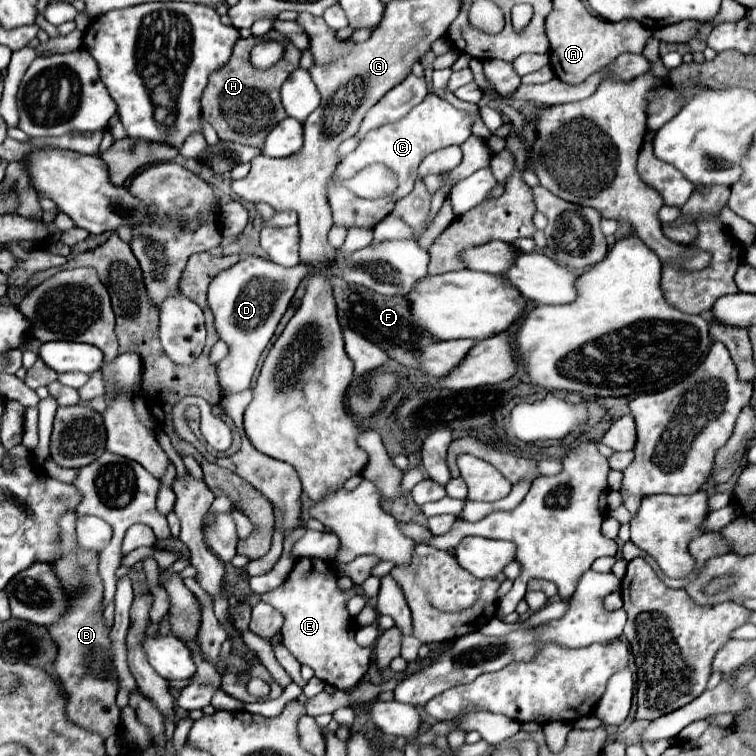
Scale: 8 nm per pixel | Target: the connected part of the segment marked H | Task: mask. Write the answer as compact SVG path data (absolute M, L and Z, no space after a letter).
M251 35L247 39L239 39L233 47L231 59L223 67L211 73L209 83L203 91L203 97L201 97L203 117L213 125L219 139L229 139L229 141L261 147L261 143L265 141L265 135L277 123L281 123L281 119L287 117L281 105L279 89L281 89L281 83L299 67L301 51L297 51L297 47L285 41L285 71L257 69L251 65L249 53L251 53L251 47L261 41L267 41L267 35L265 37Z

